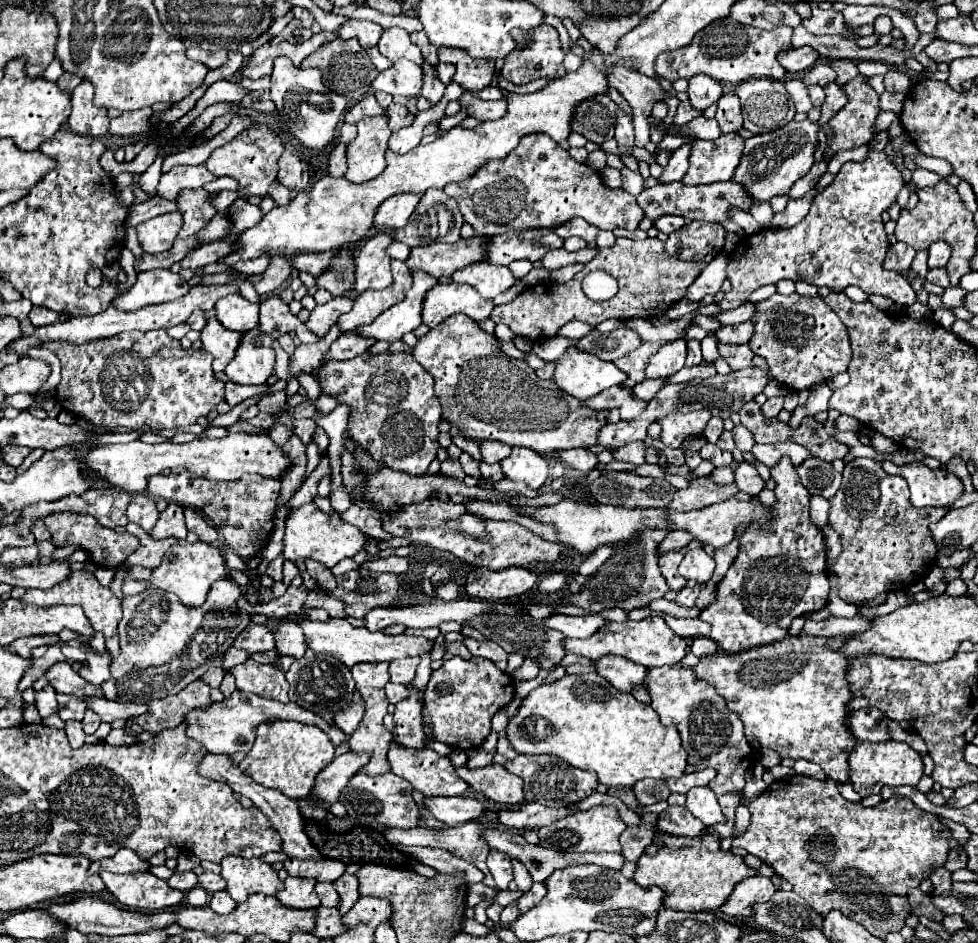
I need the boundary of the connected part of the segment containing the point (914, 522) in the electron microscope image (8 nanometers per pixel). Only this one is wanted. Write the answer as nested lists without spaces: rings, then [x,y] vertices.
[[[854,459],[846,463],[842,485],[834,499],[830,499],[828,523],[842,539],[842,553],[836,557],[830,573],[838,577],[838,597],[852,605],[856,605],[858,601],[872,601],[882,593],[900,591],[902,587],[924,579],[926,573],[932,569],[936,555],[936,545],[932,543],[932,537],[928,537],[928,525],[932,521],[940,521],[950,511],[948,507],[912,507],[908,499],[908,485],[904,483],[904,479],[900,479],[900,475],[884,473],[880,465],[882,463],[876,459]]]

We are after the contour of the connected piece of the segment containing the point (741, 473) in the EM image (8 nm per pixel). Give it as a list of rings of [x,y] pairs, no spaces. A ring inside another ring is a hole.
[[[746,461],[736,467],[734,475],[736,475],[736,485],[738,485],[738,489],[744,491],[744,493],[748,493],[748,495],[752,495],[752,497],[758,495],[758,493],[764,489],[764,481],[762,481],[762,477],[758,475],[756,467],[750,465],[750,463],[746,463]]]

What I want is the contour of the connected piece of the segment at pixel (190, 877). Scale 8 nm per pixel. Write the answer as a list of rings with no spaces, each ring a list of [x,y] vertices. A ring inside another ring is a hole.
[[[184,871],[184,873],[172,873],[172,877],[168,879],[168,885],[172,889],[180,889],[184,893],[188,893],[190,889],[194,889],[198,885],[198,877],[194,871]]]

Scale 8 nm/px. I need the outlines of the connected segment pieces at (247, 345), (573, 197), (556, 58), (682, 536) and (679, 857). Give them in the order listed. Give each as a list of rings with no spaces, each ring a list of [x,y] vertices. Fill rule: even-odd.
[[[258,327],[244,333],[240,351],[228,363],[226,375],[238,385],[264,385],[274,375],[274,351],[270,347],[270,335],[264,335]]]
[[[526,135],[520,141],[520,147],[516,151],[512,151],[512,155],[508,155],[508,159],[504,159],[504,163],[488,163],[488,167],[484,167],[484,171],[480,171],[480,175],[474,175],[472,179],[464,179],[460,183],[448,183],[448,187],[444,187],[444,191],[448,197],[458,201],[464,221],[474,227],[476,235],[484,235],[484,237],[502,235],[508,231],[542,229],[542,227],[556,229],[572,217],[582,217],[584,221],[588,221],[590,225],[594,225],[598,229],[612,231],[616,227],[622,227],[622,229],[634,231],[634,229],[638,229],[638,225],[644,217],[644,211],[638,207],[634,195],[626,193],[624,189],[606,187],[600,181],[600,175],[592,167],[572,159],[568,155],[568,151],[562,149],[560,145],[556,145],[552,139],[548,139],[548,135]]]
[[[544,23],[544,27],[536,27],[532,35],[534,35],[532,47],[512,51],[512,55],[504,59],[502,77],[516,85],[526,85],[542,77],[556,79],[566,73],[562,65],[564,51],[560,47],[558,31]]]
[[[670,531],[664,541],[660,543],[660,553],[664,551],[674,551],[674,549],[684,549],[694,537],[686,531]]]
[[[664,833],[655,837],[652,845],[638,859],[634,881],[644,887],[658,885],[662,891],[666,891],[668,899],[664,899],[664,907],[668,909],[708,911],[722,907],[732,889],[742,879],[752,875],[758,875],[758,871],[750,869],[740,855],[734,855],[732,851],[722,851],[718,833],[704,833],[696,839]]]

